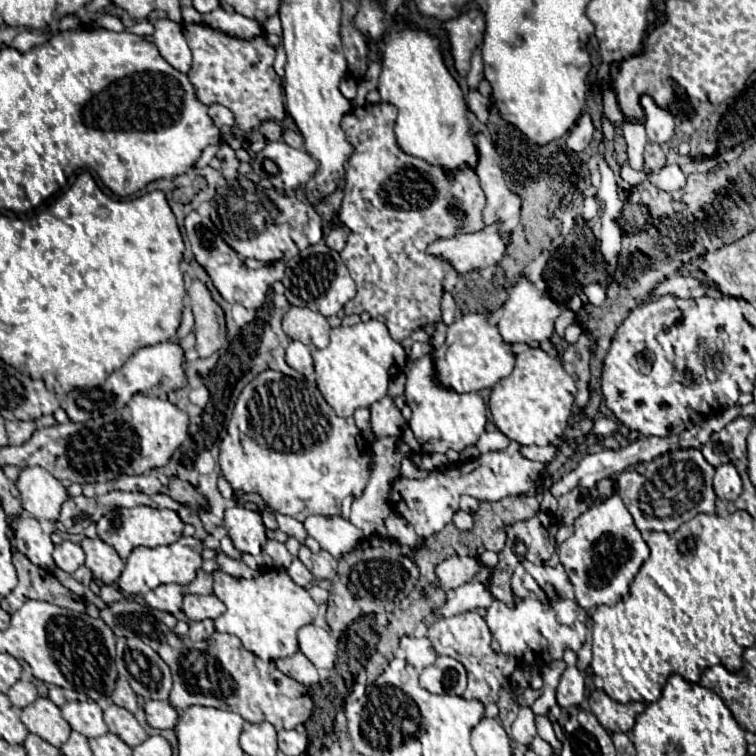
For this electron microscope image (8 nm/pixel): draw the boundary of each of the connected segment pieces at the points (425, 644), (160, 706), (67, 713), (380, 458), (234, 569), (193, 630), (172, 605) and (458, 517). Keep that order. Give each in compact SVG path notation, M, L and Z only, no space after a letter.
M402 638L395 658L402 658L412 664L416 670L430 666L436 660L436 650L428 638Z
M148 700L146 706L146 720L152 728L158 730L172 730L178 724L178 712L166 700Z
M68 702L62 708L62 716L72 730L86 738L98 738L108 732L102 708L96 702Z
M378 438L372 444L372 476L370 482L364 490L364 494L360 498L354 500L351 506L350 522L360 528L364 532L364 536L382 536L386 538L386 526L384 526L384 518L390 512L390 504L388 504L388 494L392 488L392 482L400 476L400 464L404 458L412 458L412 454L402 454L400 446L398 446L398 438Z
M220 552L220 554L218 554L216 562L220 564L220 568L222 568L226 574L236 576L236 578L256 578L256 576L260 574L258 570L248 568L242 560L232 560L232 558L228 558L224 552Z
M200 620L200 622L190 622L188 636L192 640L206 640L212 632L214 632L214 622L212 620Z
M162 584L156 590L150 590L144 600L148 606L156 608L156 610L164 610L174 614L178 620L186 620L186 616L182 614L180 606L182 606L182 598L184 598L184 588L178 584Z
M456 512L454 514L454 526L461 531L469 531L470 528L474 526L474 519L472 514L468 514L468 512Z

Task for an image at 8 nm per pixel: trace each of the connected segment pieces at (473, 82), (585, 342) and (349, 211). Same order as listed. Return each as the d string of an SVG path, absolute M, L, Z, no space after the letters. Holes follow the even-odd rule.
M478 47L473 51L471 58L471 68L466 76L466 81L470 89L477 90L480 81L484 78L484 64L481 56L481 49Z
M582 334L576 346L568 346L562 356L564 370L574 378L578 394L576 394L576 404L580 408L586 406L590 392L588 392L588 380L590 380L590 340Z
M392 104L356 106L342 118L342 130L356 152L346 166L346 188L338 218L364 240L364 244L342 252L342 260L358 286L358 294L344 310L346 314L368 312L374 320L388 326L392 340L400 342L412 330L440 320L442 280L450 266L428 256L426 244L460 230L480 230L484 226L482 210L486 196L474 170L460 170L454 182L448 184L440 168L404 154L396 146L394 122L396 108ZM454 196L466 210L464 218L448 210Z

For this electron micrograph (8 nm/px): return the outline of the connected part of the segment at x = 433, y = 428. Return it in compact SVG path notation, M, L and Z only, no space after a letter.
M422 356L406 368L406 404L412 408L412 418L408 422L420 450L424 454L446 450L462 452L468 446L474 446L486 430L486 406L480 394L458 394L446 386L436 384L436 366L434 356Z

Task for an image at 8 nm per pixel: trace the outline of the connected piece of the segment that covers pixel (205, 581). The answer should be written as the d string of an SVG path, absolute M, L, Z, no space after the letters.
M198 570L198 576L188 586L188 590L190 590L190 594L212 594L212 590L214 590L214 576L210 572Z

